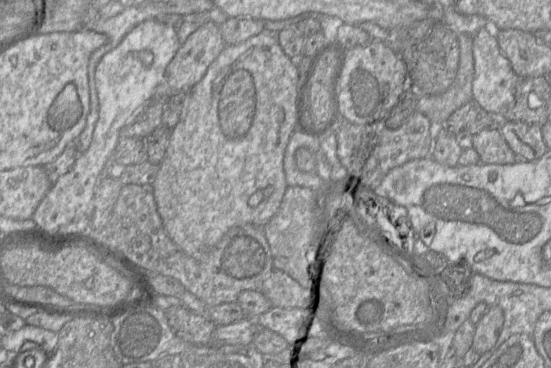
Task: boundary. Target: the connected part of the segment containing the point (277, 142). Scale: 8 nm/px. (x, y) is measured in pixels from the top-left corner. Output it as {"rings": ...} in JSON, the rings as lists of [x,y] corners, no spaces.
{"rings":[[[261,32],[246,41],[227,45],[209,65],[203,78],[188,92],[188,104],[181,120],[171,129],[165,155],[159,164],[157,176],[152,184],[153,195],[163,227],[170,239],[185,253],[195,259],[205,258],[222,237],[236,224],[251,223],[263,227],[278,210],[287,188],[283,169],[283,158],[290,136],[297,128],[297,87],[299,74],[296,61],[282,50],[276,34]]]}

